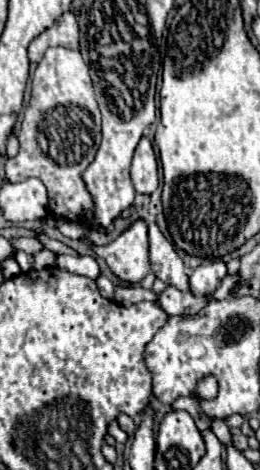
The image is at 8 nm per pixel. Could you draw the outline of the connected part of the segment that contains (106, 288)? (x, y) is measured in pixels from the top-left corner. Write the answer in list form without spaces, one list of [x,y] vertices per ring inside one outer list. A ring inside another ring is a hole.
[[[99,274],[99,278],[97,278],[95,282],[97,282],[97,288],[99,288],[101,296],[105,296],[105,298],[113,300],[113,282],[111,282],[109,278],[105,278],[103,274]]]

